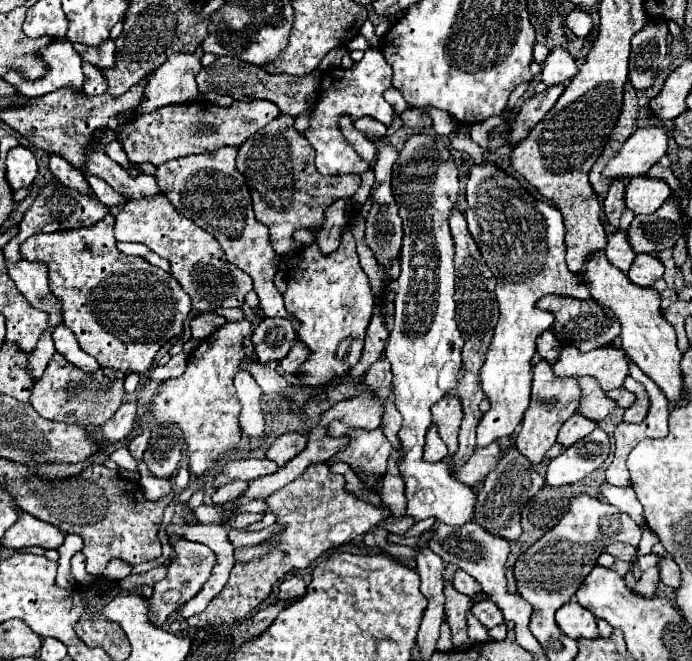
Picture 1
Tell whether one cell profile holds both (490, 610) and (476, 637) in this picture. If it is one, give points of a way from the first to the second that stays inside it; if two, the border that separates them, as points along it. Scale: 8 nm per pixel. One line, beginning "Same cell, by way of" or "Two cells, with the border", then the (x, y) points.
Two cells, with the border (470, 612), (483, 624), (483, 627), (485, 627), (485, 629), (488, 630)

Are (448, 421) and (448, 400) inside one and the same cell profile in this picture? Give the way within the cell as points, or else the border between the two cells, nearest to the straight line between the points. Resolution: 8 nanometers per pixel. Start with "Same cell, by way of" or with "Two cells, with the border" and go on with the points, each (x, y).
Same cell, by way of (452, 402)

